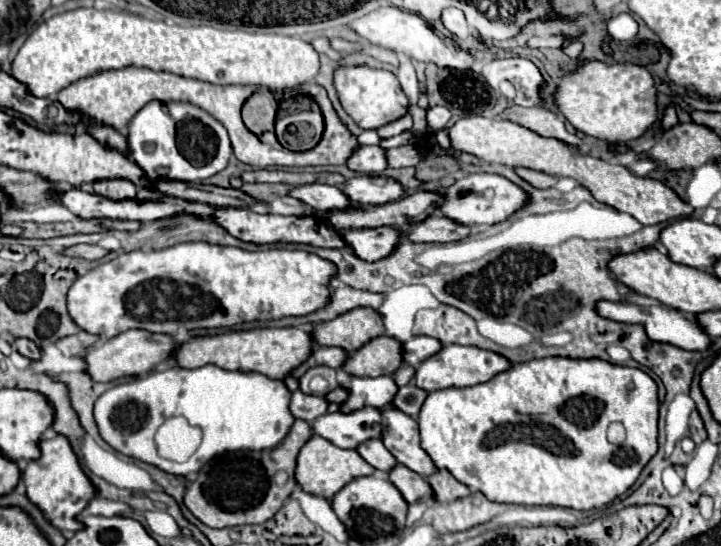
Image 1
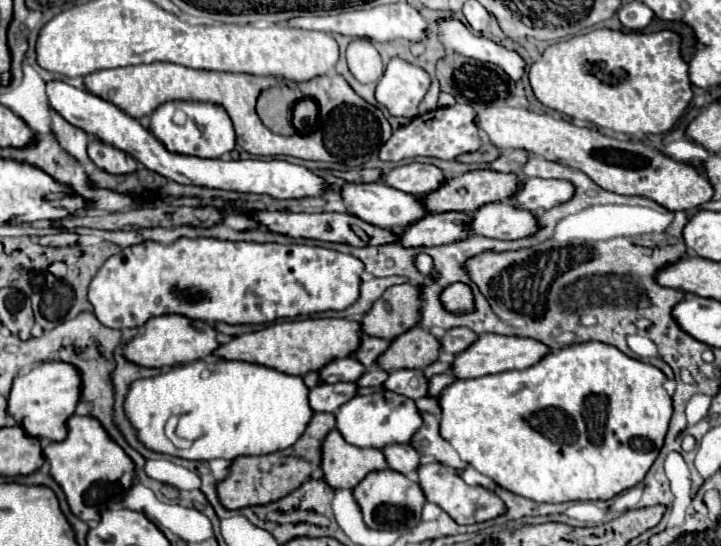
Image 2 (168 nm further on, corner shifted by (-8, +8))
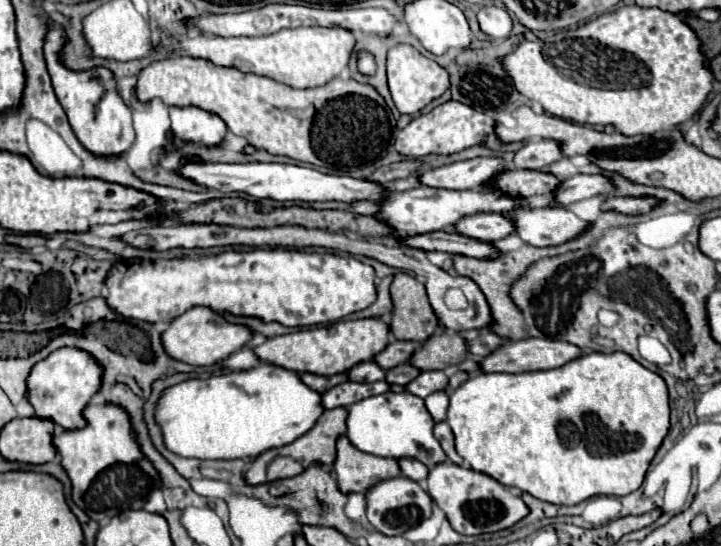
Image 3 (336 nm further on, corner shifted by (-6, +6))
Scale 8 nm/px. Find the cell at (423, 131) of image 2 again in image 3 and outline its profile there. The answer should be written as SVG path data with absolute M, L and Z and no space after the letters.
M448 100L436 106L432 112L414 118L404 130L398 130L394 148L408 158L422 158L426 154L454 154L482 142L482 138L486 138L492 132L494 120L490 116L480 114L462 102Z

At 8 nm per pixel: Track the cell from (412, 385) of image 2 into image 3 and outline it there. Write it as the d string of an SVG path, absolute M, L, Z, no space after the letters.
M422 372L414 382L410 382L408 386L408 392L420 396L420 398L426 398L434 392L440 392L440 390L446 390L448 388L448 376L444 372Z

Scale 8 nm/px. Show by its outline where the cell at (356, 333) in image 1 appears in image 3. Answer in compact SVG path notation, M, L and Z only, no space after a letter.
M398 272L390 286L394 300L394 316L390 330L398 340L426 342L438 328L440 320L434 314L426 288L412 274Z

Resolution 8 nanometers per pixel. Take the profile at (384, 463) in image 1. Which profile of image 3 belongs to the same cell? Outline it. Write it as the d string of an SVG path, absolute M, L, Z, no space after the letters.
M398 460L398 464L400 464L402 474L408 476L410 480L414 480L414 482L420 482L420 480L428 478L428 466L424 466L418 460Z

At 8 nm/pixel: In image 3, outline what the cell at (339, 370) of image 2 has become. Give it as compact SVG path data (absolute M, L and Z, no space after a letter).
M372 360L372 362L362 362L362 364L356 364L356 368L352 368L348 372L350 380L354 382L378 382L378 380L384 380L386 372Z

